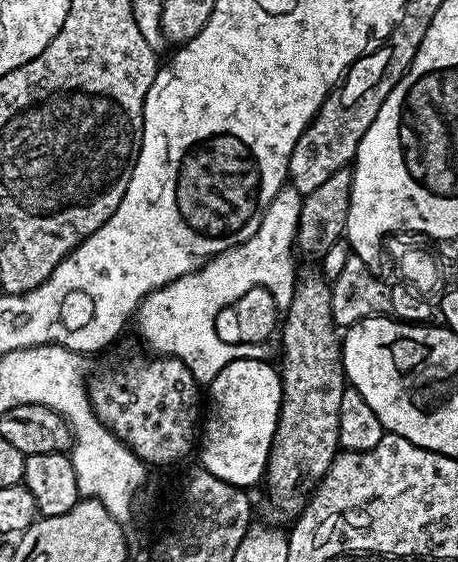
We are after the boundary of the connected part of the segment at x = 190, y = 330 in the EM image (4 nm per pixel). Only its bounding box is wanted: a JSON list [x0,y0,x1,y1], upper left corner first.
[137,187,304,383]

